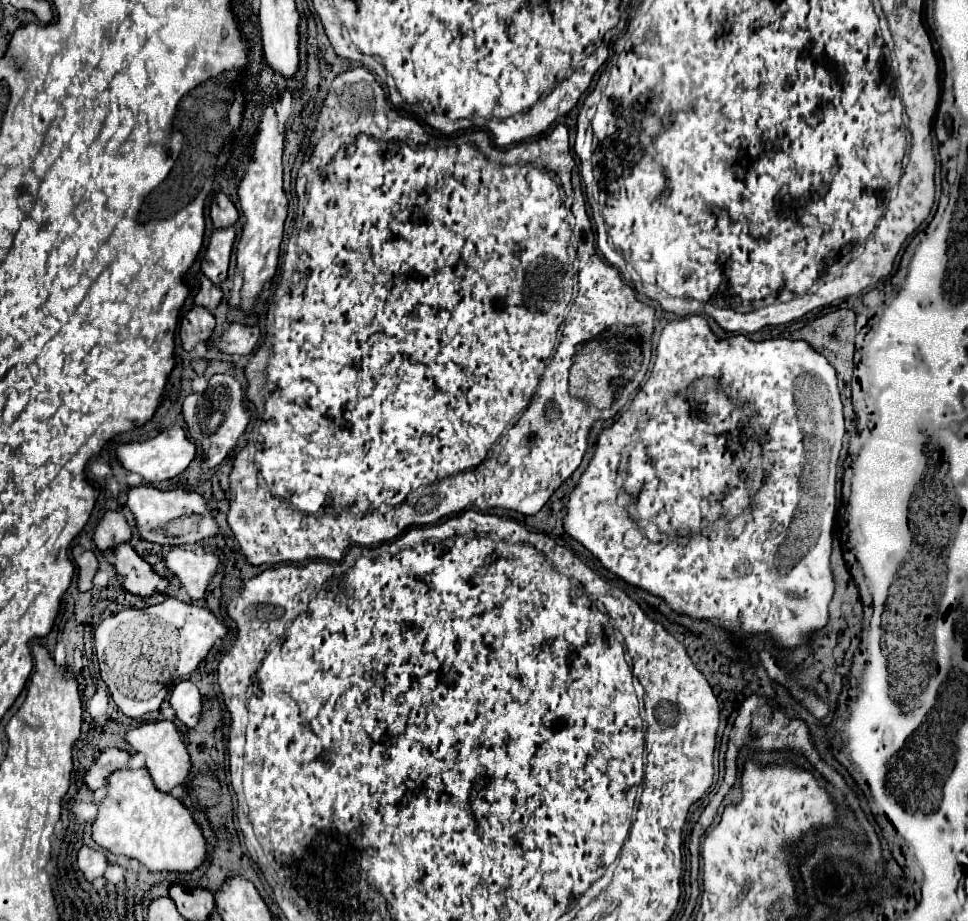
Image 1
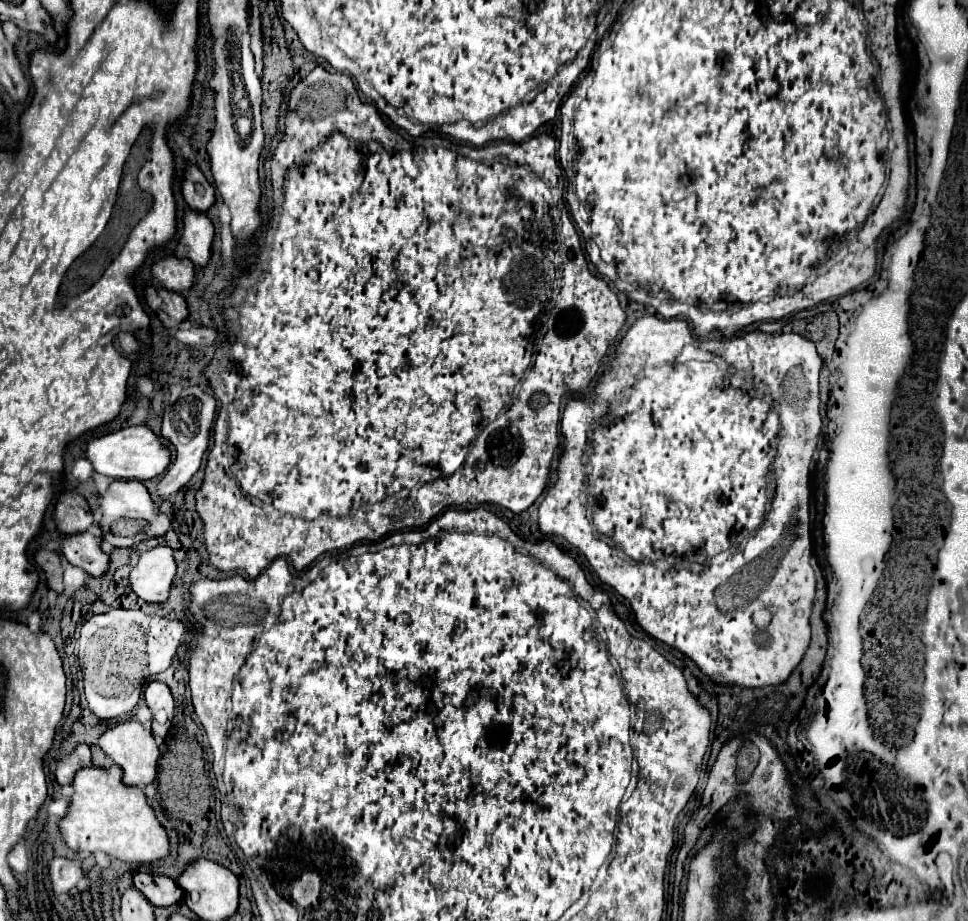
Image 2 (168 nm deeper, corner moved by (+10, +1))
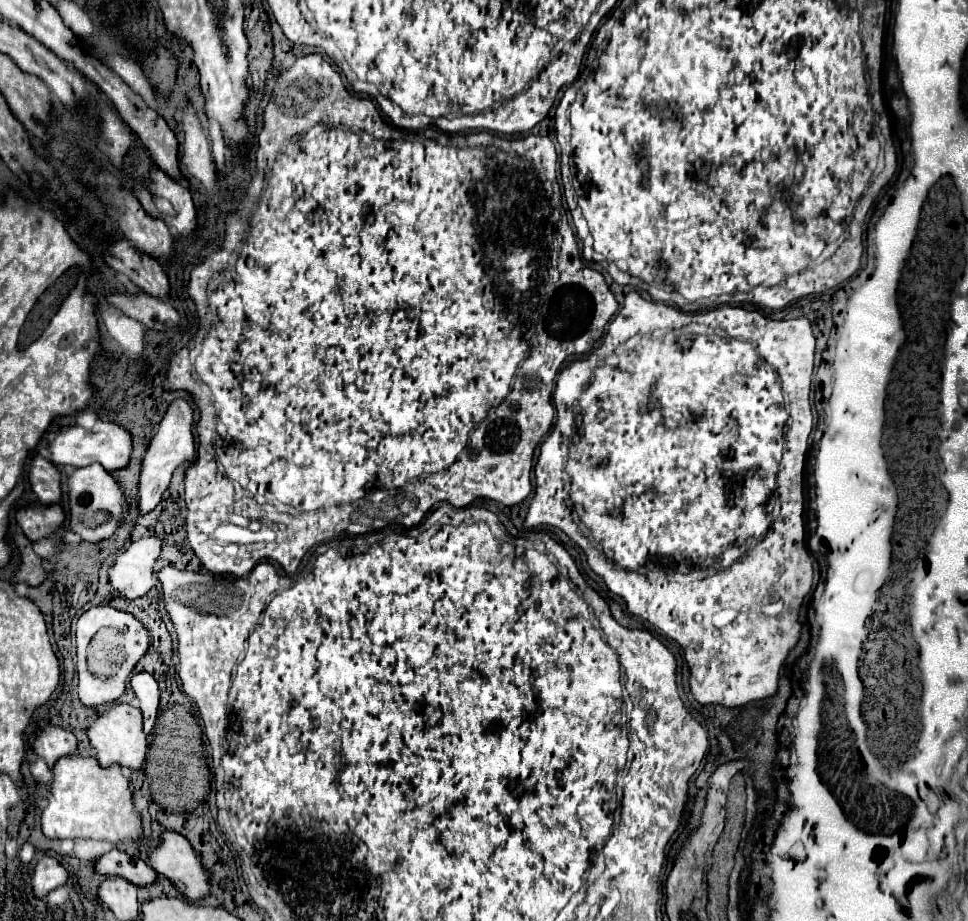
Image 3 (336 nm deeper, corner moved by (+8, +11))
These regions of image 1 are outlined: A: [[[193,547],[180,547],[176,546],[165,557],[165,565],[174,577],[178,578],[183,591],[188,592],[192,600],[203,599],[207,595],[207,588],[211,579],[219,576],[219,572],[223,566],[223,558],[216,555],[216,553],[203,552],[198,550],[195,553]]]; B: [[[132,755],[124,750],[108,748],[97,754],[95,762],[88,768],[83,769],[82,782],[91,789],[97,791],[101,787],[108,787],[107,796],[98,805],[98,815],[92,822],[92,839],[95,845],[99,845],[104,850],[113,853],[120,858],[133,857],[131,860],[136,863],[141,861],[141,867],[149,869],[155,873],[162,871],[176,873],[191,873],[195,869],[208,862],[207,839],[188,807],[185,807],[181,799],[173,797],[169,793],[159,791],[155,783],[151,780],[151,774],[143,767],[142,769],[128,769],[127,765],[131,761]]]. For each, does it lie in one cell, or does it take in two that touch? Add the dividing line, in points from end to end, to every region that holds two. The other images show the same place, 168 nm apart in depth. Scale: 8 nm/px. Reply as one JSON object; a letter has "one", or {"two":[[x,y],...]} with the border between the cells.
{"A":"one","B":{"two":[[126,768],[118,768],[107,780],[108,786]]}}

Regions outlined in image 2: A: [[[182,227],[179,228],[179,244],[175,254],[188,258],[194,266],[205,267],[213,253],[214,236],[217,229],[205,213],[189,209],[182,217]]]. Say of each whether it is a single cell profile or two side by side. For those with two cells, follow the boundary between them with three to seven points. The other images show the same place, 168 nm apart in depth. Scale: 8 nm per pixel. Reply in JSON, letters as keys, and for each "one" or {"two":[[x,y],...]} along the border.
{"A":"one"}

